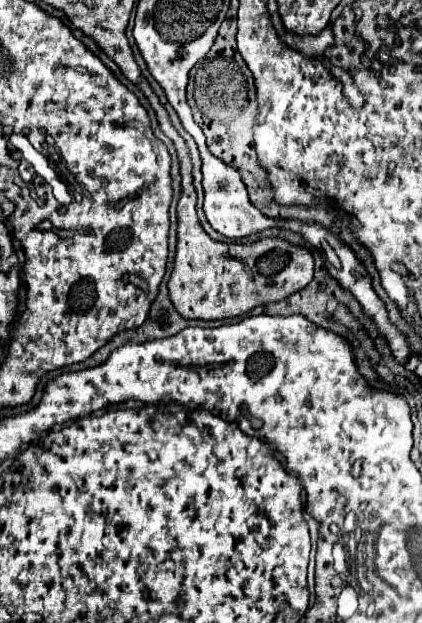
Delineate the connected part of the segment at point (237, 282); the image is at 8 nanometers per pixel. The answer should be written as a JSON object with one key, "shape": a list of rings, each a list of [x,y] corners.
{"shape":[[[145,92],[151,108],[157,114],[159,126],[167,138],[173,140],[179,160],[181,160],[181,186],[183,194],[177,204],[179,214],[179,230],[177,230],[177,256],[171,280],[167,282],[169,298],[177,312],[183,318],[195,320],[221,320],[221,318],[237,318],[253,310],[255,306],[263,306],[269,302],[285,300],[289,294],[305,288],[313,280],[313,256],[307,248],[289,244],[283,238],[263,238],[251,244],[223,244],[213,240],[203,226],[199,224],[195,204],[197,194],[193,188],[191,174],[191,158],[185,140],[173,128],[167,110],[161,106],[155,92]]]}

